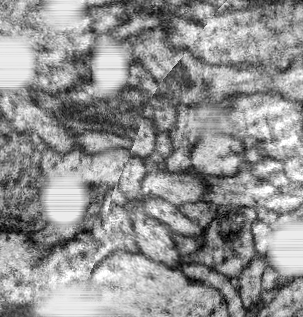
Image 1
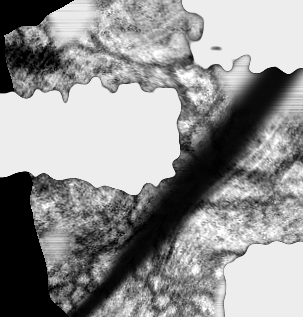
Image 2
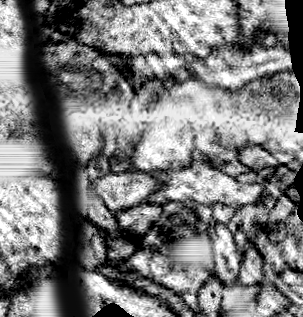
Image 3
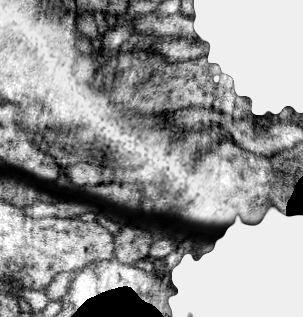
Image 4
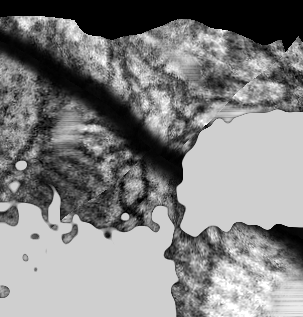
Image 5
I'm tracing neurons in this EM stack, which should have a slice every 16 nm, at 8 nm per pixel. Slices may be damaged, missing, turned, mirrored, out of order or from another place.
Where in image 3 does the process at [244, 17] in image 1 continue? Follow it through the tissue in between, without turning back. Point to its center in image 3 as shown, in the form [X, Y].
[190, 23]

